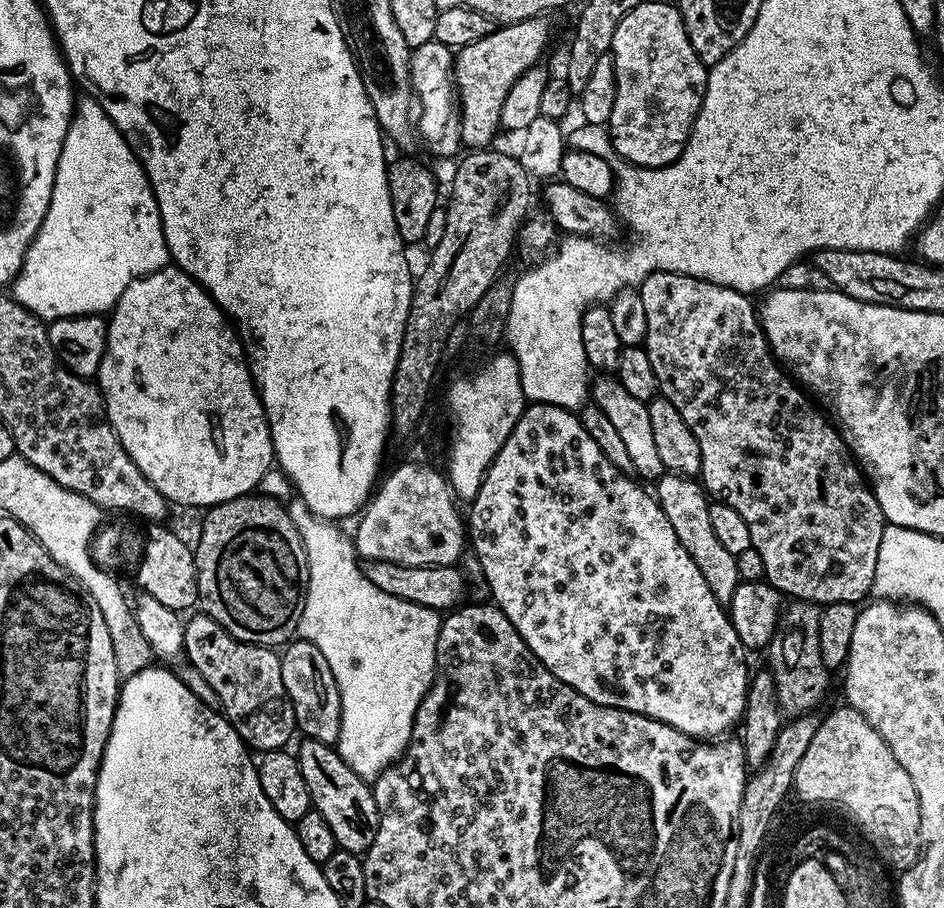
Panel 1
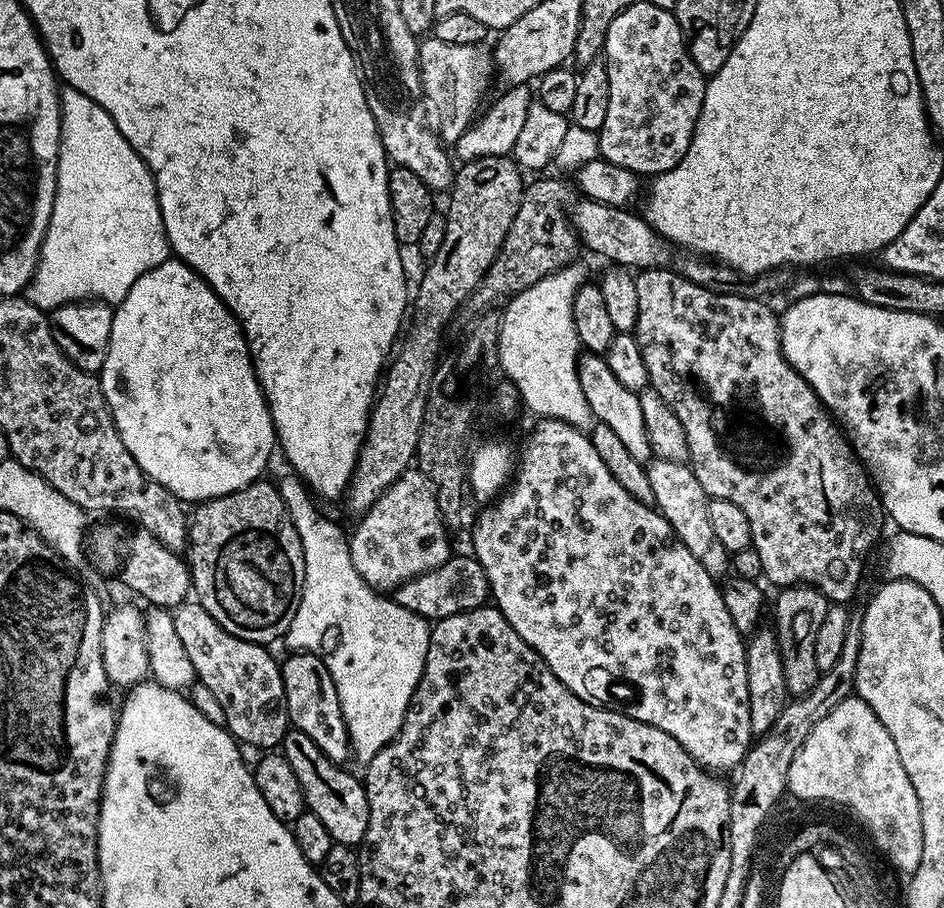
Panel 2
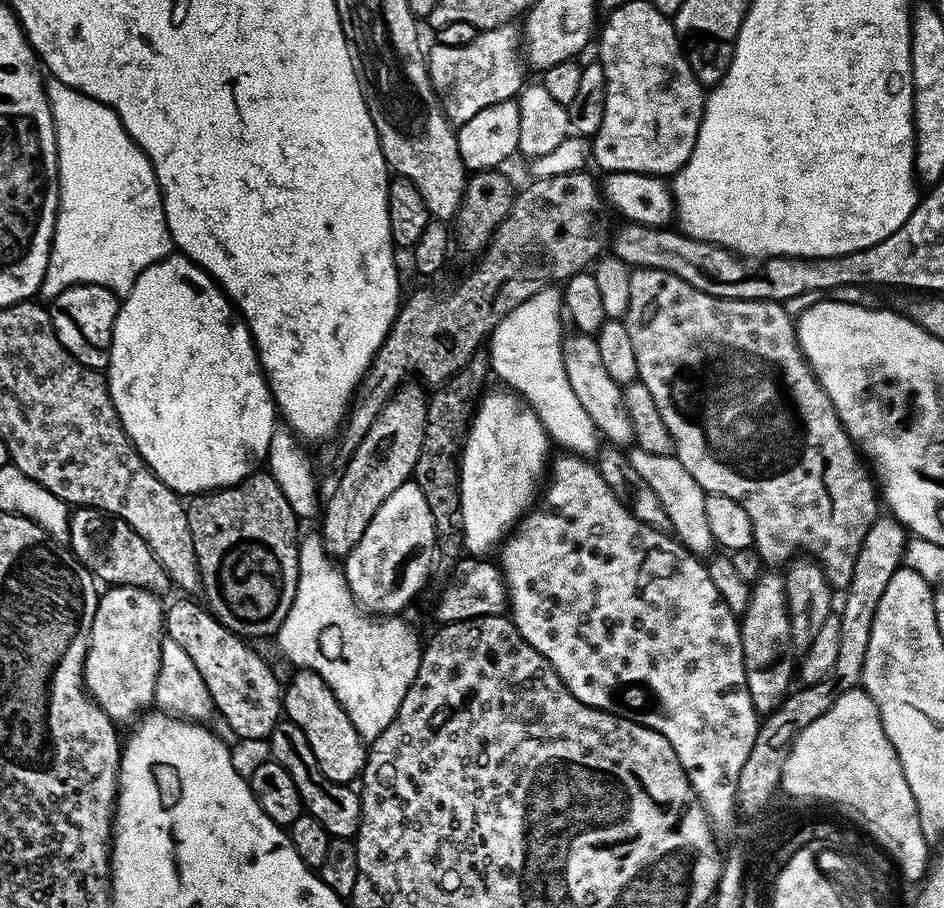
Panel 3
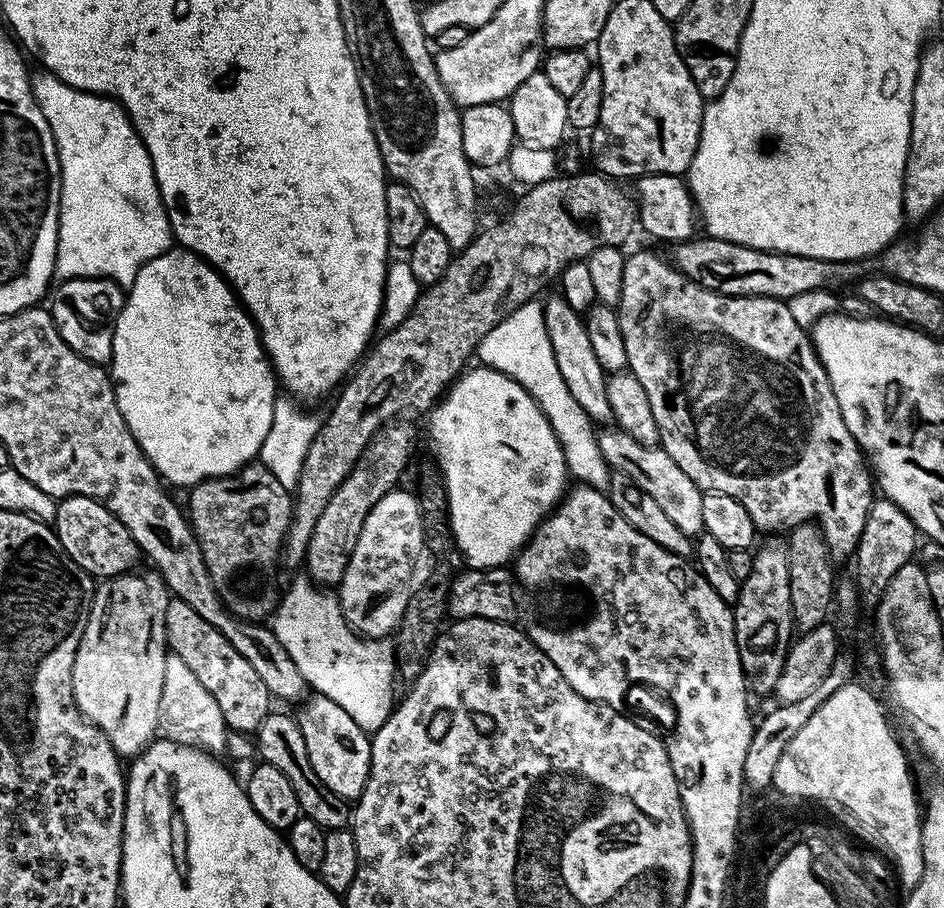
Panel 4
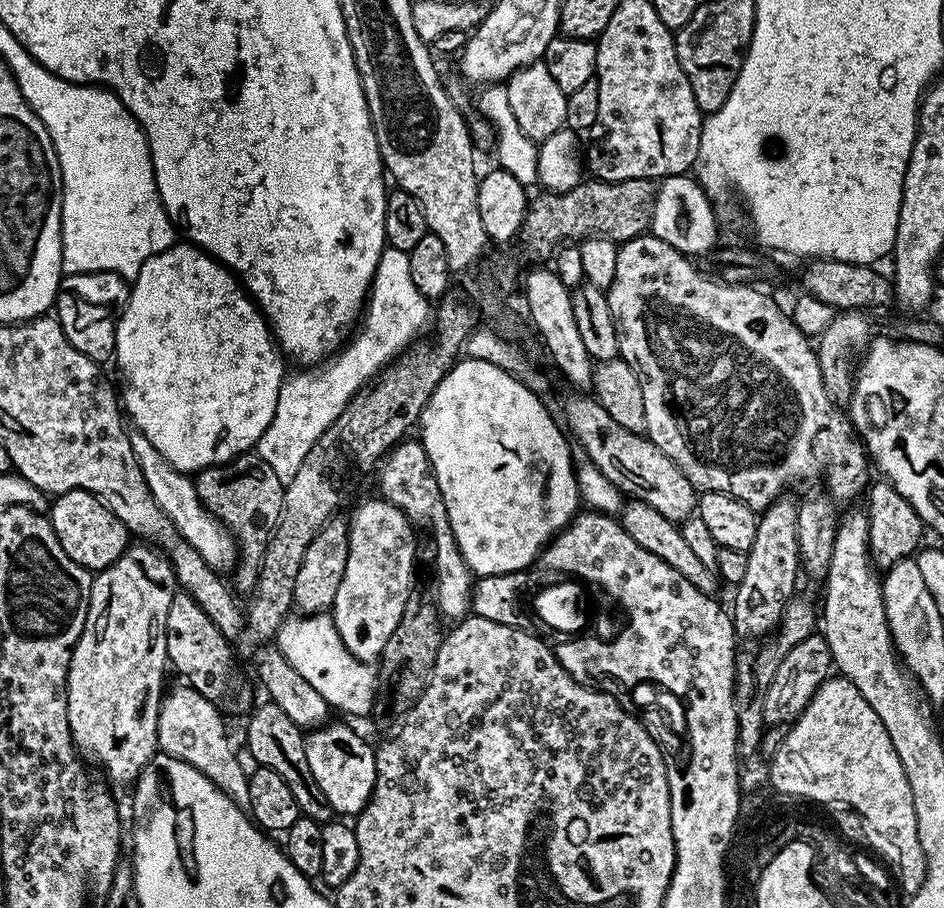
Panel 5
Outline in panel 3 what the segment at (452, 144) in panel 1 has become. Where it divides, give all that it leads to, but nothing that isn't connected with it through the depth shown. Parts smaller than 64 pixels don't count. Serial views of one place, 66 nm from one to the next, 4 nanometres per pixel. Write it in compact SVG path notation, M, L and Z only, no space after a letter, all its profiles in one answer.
M509 22L481 31L474 42L466 46L442 46L433 43L431 47L426 52L428 77L432 89L436 91L440 107L454 126L468 122L478 111L486 110L486 106L513 99L525 83L522 32L515 23Z

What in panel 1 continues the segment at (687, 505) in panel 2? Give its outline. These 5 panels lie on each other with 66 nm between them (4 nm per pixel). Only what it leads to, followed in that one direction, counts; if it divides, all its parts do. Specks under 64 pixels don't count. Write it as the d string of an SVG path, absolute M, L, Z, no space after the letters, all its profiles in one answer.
M665 474L655 481L654 495L660 504L662 514L666 514L666 522L674 526L674 534L678 534L678 542L694 558L694 566L702 570L702 578L706 578L706 586L718 598L722 605L731 605L734 598L734 590L742 581L738 574L738 562L736 556L718 542L718 537L714 534L714 525L710 523L710 510L708 509L710 497L704 491L701 481L690 476L677 476L675 474Z

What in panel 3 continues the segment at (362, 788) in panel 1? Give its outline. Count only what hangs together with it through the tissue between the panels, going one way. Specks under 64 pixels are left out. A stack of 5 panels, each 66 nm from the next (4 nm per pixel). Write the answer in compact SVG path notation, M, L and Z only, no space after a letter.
M281 719L269 734L266 741L271 759L284 767L286 774L294 778L294 786L298 786L300 803L307 815L318 818L328 835L333 838L352 838L360 829L360 793L355 787L332 782L322 774L318 766L318 758L314 758L314 750L310 750L310 742L306 742L306 734L294 726L294 722Z

